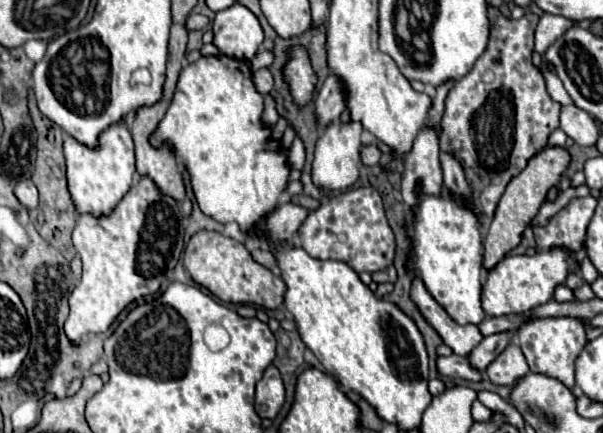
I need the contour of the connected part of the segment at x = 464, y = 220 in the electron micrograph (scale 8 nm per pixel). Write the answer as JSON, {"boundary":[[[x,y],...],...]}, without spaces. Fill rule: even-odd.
{"boundary":[[[447,192],[443,196],[419,196],[419,206],[413,218],[413,254],[411,268],[419,274],[431,296],[443,306],[443,310],[457,324],[479,324],[485,318],[481,308],[481,222],[479,218],[463,206],[459,198],[451,198]]]}

